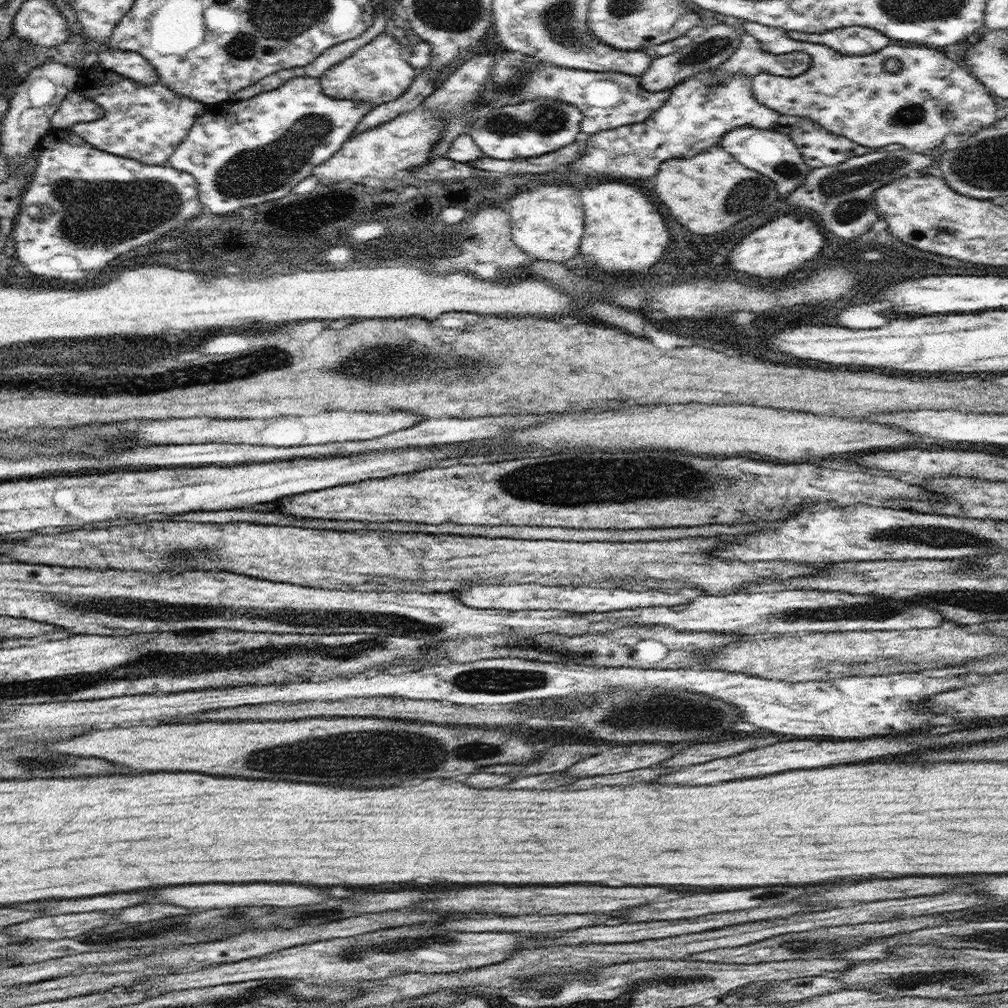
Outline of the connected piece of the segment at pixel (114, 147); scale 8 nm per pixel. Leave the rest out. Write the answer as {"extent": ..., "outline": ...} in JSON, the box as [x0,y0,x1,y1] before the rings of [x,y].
{"extent":[71,67,207,165],"outline":[[[104,67],[82,70],[81,76],[78,76],[76,89],[81,90],[86,100],[100,105],[104,110],[104,115],[98,120],[76,122],[71,130],[84,138],[88,144],[92,144],[94,148],[110,152],[116,156],[130,157],[143,164],[161,165],[166,160],[170,160],[172,153],[180,145],[180,141],[186,139],[196,117],[205,113],[207,108],[205,103],[186,98],[184,95],[180,96],[161,81],[154,82],[154,84],[140,84]]]}

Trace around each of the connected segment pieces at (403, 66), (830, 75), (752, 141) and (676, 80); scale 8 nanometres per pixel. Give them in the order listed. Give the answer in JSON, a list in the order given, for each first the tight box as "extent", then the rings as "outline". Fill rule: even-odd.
[{"extent":[319,34,413,105],"outline":[[[390,34],[376,36],[352,56],[334,64],[320,76],[319,82],[326,96],[336,100],[364,100],[376,105],[401,97],[411,85],[413,71],[408,61],[401,58],[400,48],[400,44]]]},{"extent":[742,20,998,153],"outline":[[[743,20],[742,28],[744,33],[758,40],[764,51],[777,55],[804,51],[811,58],[812,66],[795,78],[776,76],[770,72],[756,74],[752,78],[752,94],[761,106],[782,115],[810,119],[828,132],[849,138],[862,146],[874,150],[901,146],[916,153],[925,153],[936,146],[944,145],[944,138],[949,134],[974,134],[998,121],[996,102],[987,86],[974,74],[968,73],[960,62],[947,58],[942,51],[890,44],[870,56],[844,56],[822,44],[793,40],[788,37],[786,29],[750,20]],[[888,58],[900,59],[902,67],[897,72],[888,72],[884,67]]]},{"extent":[720,126,811,199],"outline":[[[750,126],[734,128],[724,134],[724,138],[720,140],[720,146],[746,168],[764,174],[773,180],[778,188],[778,195],[782,199],[786,199],[787,195],[804,184],[804,180],[811,170],[803,161],[796,144],[790,140],[790,136],[772,128],[752,128]]]},{"extent":[640,13,741,92],"outline":[[[715,13],[714,18],[717,22],[712,22],[712,25],[701,28],[701,33],[693,38],[693,42],[678,49],[674,54],[668,56],[655,57],[650,63],[650,67],[641,74],[640,84],[642,88],[650,92],[660,92],[660,90],[668,90],[682,84],[684,80],[688,80],[690,76],[698,74],[698,72],[706,72],[710,68],[714,69],[720,66],[724,61],[728,60],[735,49],[740,46],[741,35],[738,30],[730,24],[722,21],[720,13]]]}]

